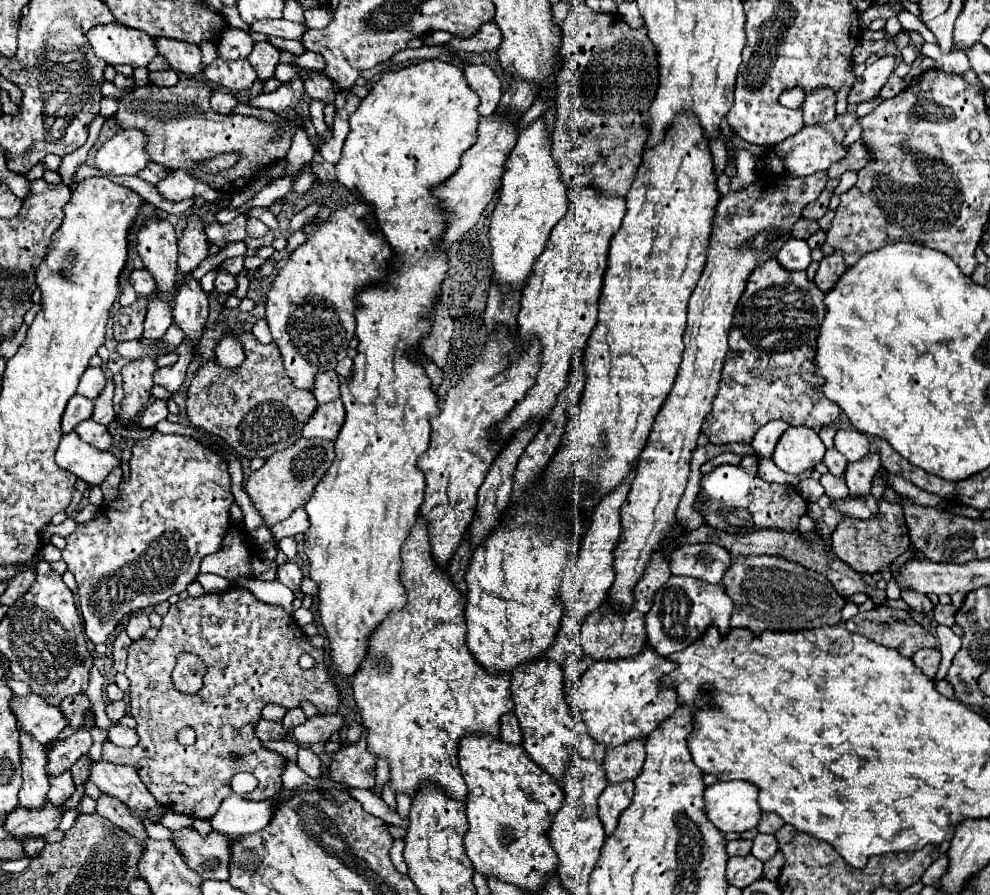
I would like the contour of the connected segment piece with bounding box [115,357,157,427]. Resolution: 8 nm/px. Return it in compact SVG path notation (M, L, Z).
M141 357L141 361L131 361L121 369L125 397L121 401L121 413L115 419L121 427L137 419L137 413L141 413L149 403L151 387L153 387L151 377L155 369L157 365L155 361L151 361L151 357Z

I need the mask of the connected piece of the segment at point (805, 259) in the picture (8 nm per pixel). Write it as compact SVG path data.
M791 237L791 239L779 249L777 261L779 261L779 265L783 265L783 269L787 269L787 271L807 269L807 265L811 263L811 249L809 249L807 241Z

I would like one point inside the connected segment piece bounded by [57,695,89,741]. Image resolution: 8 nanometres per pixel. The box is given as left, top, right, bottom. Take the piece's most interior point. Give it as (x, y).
(72, 707)

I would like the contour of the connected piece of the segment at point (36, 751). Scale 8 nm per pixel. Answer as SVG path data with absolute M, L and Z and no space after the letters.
M21 733L21 765L23 765L23 787L19 801L25 809L43 809L47 801L47 753L45 747Z

